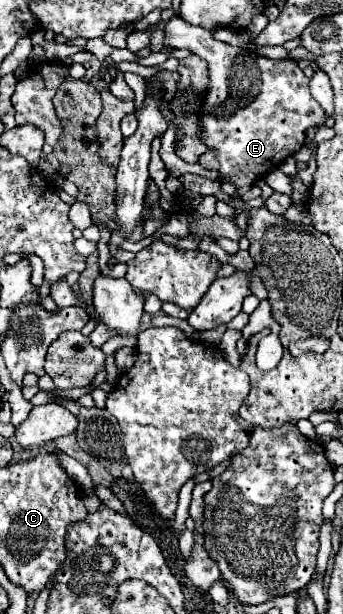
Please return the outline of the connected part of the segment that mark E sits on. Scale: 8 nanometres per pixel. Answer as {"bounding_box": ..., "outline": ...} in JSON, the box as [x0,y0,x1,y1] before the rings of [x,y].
{"bounding_box":[163,17,325,197],"outline":[[[171,17],[167,23],[163,23],[163,33],[165,33],[165,45],[177,49],[179,47],[189,49],[209,63],[211,83],[203,95],[203,103],[199,111],[199,133],[197,133],[199,141],[207,145],[207,151],[199,157],[199,165],[205,169],[219,171],[217,177],[219,183],[233,183],[237,189],[235,197],[249,191],[257,179],[277,169],[287,157],[295,155],[305,145],[305,133],[309,127],[323,125],[325,111],[311,97],[309,77],[301,71],[301,67],[295,61],[291,59],[273,61],[245,47],[233,47],[221,43],[213,37],[211,31],[203,27],[191,27],[181,17]]]}

